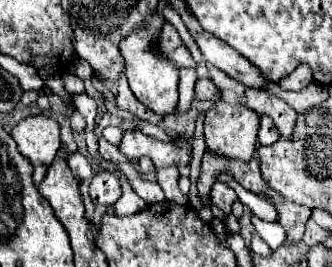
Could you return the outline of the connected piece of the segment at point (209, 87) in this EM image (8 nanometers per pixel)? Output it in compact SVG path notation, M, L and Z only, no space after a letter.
M207 78L197 80L197 86L195 86L197 100L213 100L215 96L221 96L221 90L211 80L207 80Z

